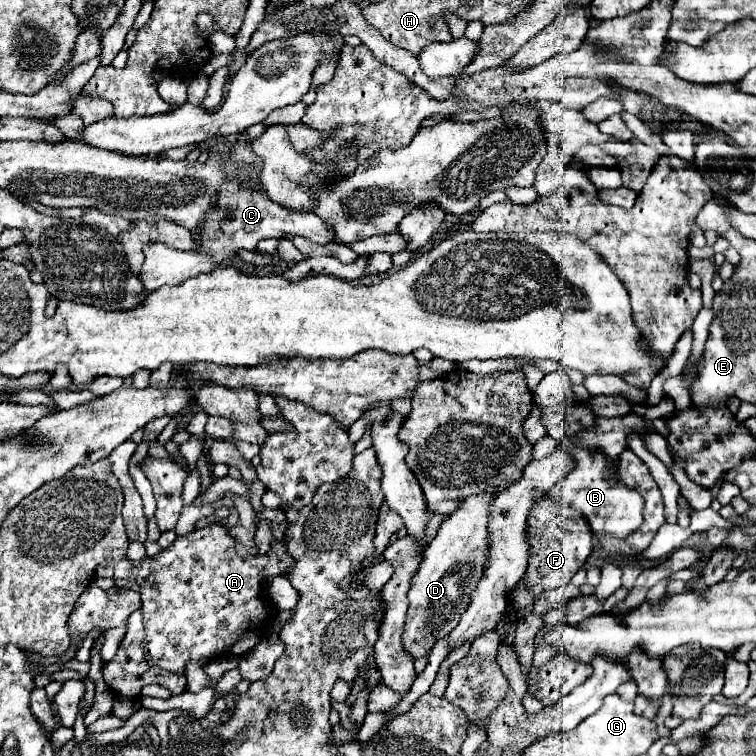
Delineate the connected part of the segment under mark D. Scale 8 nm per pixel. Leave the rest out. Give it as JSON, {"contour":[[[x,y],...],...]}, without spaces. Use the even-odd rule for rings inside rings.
{"contour":[[[481,493],[465,499],[455,513],[451,513],[423,551],[423,561],[411,579],[409,589],[409,611],[403,631],[403,647],[413,655],[421,657],[429,653],[439,637],[445,637],[459,623],[461,613],[467,609],[471,593],[485,571],[487,547],[491,547],[491,535],[487,523],[491,517],[491,501],[497,493]]]}

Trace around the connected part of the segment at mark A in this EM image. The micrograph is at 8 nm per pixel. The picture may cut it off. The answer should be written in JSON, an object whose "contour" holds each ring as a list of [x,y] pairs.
{"contour":[[[263,507],[263,509],[261,509],[261,515],[257,515],[257,519],[259,519],[259,517],[269,519],[271,529],[273,529],[273,543],[271,543],[271,545],[273,545],[275,549],[273,549],[269,555],[257,555],[257,557],[241,559],[241,557],[237,557],[237,553],[235,553],[235,539],[227,535],[227,527],[221,527],[221,525],[207,525],[207,527],[203,527],[203,529],[195,529],[195,531],[191,531],[191,533],[187,533],[187,535],[177,537],[167,549],[163,549],[163,551],[157,553],[155,557],[145,557],[145,559],[141,559],[141,561],[131,561],[129,557],[119,559],[119,561],[117,561],[117,559],[107,559],[107,561],[103,561],[103,563],[95,569],[95,577],[131,579],[131,581],[137,581],[142,587],[142,592],[140,592],[140,594],[142,599],[143,621],[145,621],[145,639],[147,639],[145,657],[147,657],[149,663],[153,663],[153,665],[157,665],[157,667],[161,667],[161,669],[173,671],[173,673],[183,673],[183,667],[185,667],[187,661],[197,661],[197,663],[205,665],[207,659],[213,659],[213,657],[217,657],[217,655],[237,655],[237,657],[239,657],[239,655],[243,655],[243,653],[247,653],[247,651],[251,651],[251,649],[255,647],[255,643],[257,643],[259,637],[263,635],[265,625],[267,625],[267,621],[269,621],[269,617],[271,617],[271,609],[267,607],[267,603],[265,603],[265,599],[263,599],[263,595],[261,595],[263,581],[265,581],[267,575],[283,575],[285,569],[293,565],[293,561],[291,561],[291,557],[287,555],[285,547],[281,547],[283,533],[285,533],[285,529],[287,529],[287,523],[285,523],[285,519],[283,519],[283,511],[279,511],[279,509],[265,509],[265,507]]]}

